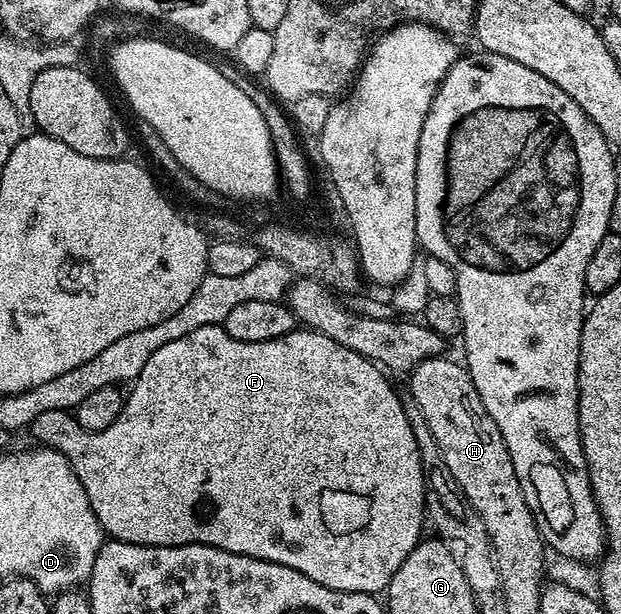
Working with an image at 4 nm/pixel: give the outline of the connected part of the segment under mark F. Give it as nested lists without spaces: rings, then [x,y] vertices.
[[[209,325],[208,327],[196,327],[196,331],[188,331],[188,335],[180,335],[180,339],[172,339],[172,343],[164,343],[164,347],[160,347],[160,351],[152,354],[152,359],[148,359],[148,363],[144,363],[144,371],[140,371],[140,375],[134,378],[129,386],[130,394],[129,391],[125,394],[119,417],[110,427],[105,427],[104,430],[95,433],[86,432],[78,425],[73,412],[57,409],[56,411],[40,411],[40,415],[36,415],[36,419],[32,419],[28,433],[38,440],[35,442],[39,446],[57,449],[68,459],[68,463],[76,471],[76,479],[80,479],[80,483],[84,487],[84,495],[88,495],[88,503],[92,503],[92,511],[107,538],[137,545],[207,545],[224,551],[232,551],[236,555],[255,557],[261,561],[271,561],[280,563],[284,567],[292,567],[296,571],[300,571],[300,575],[308,575],[308,579],[312,579],[332,591],[378,595],[381,594],[381,589],[383,592],[389,586],[392,575],[396,575],[396,571],[400,571],[400,563],[404,563],[404,559],[408,559],[411,551],[418,546],[418,542],[423,540],[422,521],[424,525],[427,520],[426,484],[420,463],[420,451],[416,447],[416,435],[412,435],[412,423],[408,423],[403,398],[398,398],[398,393],[390,386],[389,379],[391,380],[373,361],[361,357],[359,353],[348,347],[340,347],[340,343],[336,343],[336,339],[328,339],[328,335],[315,333],[305,327],[295,328],[294,332],[284,335],[280,339],[268,339],[268,343],[244,343],[240,339],[232,339],[232,335],[228,335],[228,331],[222,325]]]

